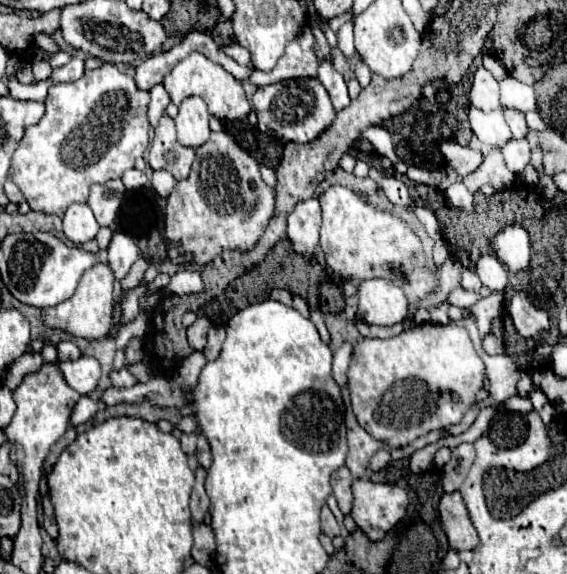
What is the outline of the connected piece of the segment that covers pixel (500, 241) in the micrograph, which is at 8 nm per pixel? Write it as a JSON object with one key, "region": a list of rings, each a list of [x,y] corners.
{"region":[[[509,223],[495,233],[489,241],[497,259],[509,267],[511,273],[527,271],[531,261],[531,237],[529,231],[519,223]]]}

